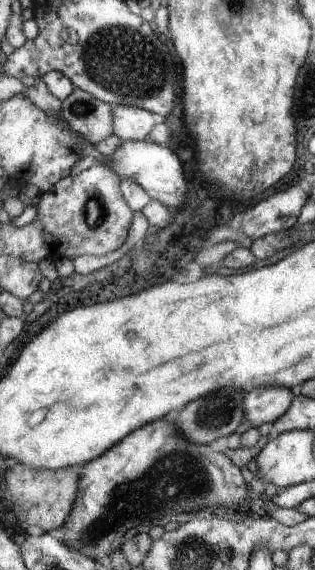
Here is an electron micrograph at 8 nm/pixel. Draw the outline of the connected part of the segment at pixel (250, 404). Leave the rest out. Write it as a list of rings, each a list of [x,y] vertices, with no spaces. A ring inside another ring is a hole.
[[[257,386],[251,389],[244,400],[245,418],[244,427],[259,428],[267,422],[275,422],[283,416],[297,391],[289,390],[285,386]]]

